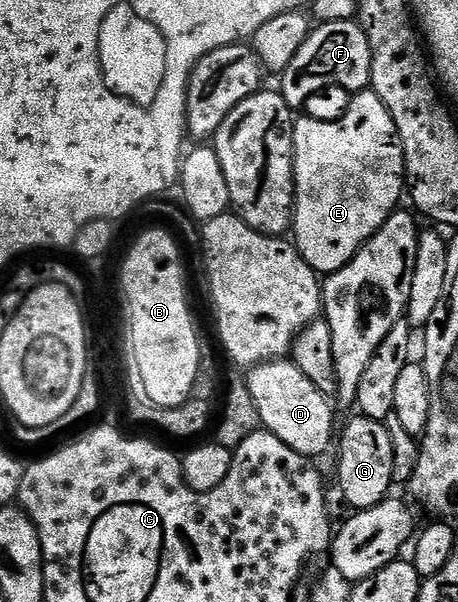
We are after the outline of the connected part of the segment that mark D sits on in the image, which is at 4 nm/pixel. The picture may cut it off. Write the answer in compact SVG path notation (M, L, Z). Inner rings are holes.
M283 358L271 360L269 364L255 364L247 372L250 373L245 373L244 379L250 391L250 402L253 411L258 411L265 431L276 434L284 446L292 446L296 454L307 458L322 456L329 448L331 451L336 440L335 405L331 397L320 394L320 390L312 386L304 370Z

